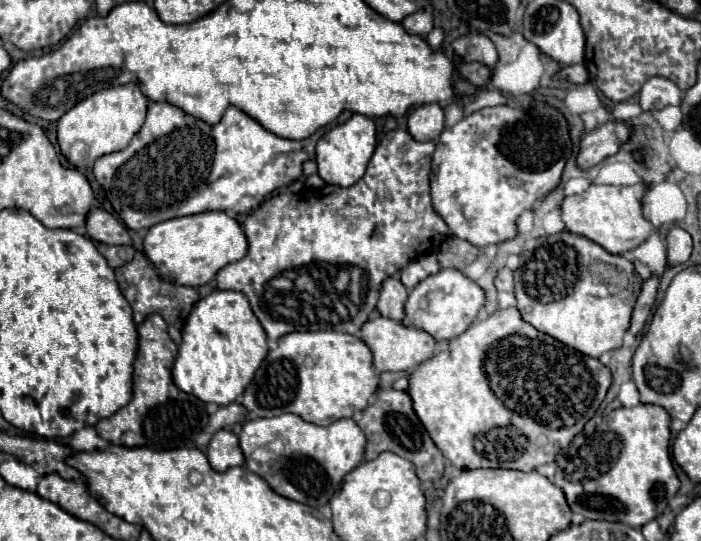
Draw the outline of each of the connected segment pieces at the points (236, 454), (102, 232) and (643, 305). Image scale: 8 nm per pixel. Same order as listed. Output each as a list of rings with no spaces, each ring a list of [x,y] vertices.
[[[219,430],[211,438],[211,442],[207,446],[207,458],[209,458],[209,464],[213,466],[213,470],[217,470],[217,472],[223,472],[233,466],[241,466],[241,462],[245,460],[243,452],[239,448],[239,438],[229,430]]]
[[[95,208],[87,214],[85,228],[93,240],[103,242],[103,244],[129,244],[131,242],[125,224],[115,220],[103,208]]]
[[[653,274],[651,278],[647,278],[643,282],[643,288],[641,288],[641,294],[637,298],[637,304],[635,304],[635,310],[633,310],[633,318],[631,318],[631,332],[633,334],[639,334],[653,310],[653,304],[655,304],[655,298],[657,298],[657,290],[659,290],[659,276]]]

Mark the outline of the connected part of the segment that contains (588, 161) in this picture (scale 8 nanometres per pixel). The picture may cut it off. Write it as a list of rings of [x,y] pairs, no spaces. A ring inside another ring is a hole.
[[[609,122],[605,126],[595,128],[593,132],[587,132],[579,144],[577,166],[581,170],[589,170],[597,166],[605,158],[613,156],[619,150],[619,144],[627,136],[629,136],[629,128],[621,122]]]

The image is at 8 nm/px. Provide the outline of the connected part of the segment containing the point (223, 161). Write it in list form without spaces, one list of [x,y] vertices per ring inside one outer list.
[[[151,102],[147,120],[143,128],[135,134],[131,144],[125,150],[101,156],[95,166],[95,178],[103,186],[107,200],[121,216],[121,220],[131,230],[151,228],[169,218],[221,210],[245,214],[257,208],[273,190],[291,184],[301,176],[301,166],[305,160],[315,160],[315,144],[317,136],[309,136],[305,140],[287,140],[275,136],[267,128],[263,128],[255,118],[247,116],[235,106],[225,110],[225,116],[215,126],[185,114],[181,108],[171,102]]]

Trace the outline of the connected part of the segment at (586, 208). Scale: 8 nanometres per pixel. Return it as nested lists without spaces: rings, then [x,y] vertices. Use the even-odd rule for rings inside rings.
[[[639,182],[635,186],[607,186],[607,184],[591,184],[585,192],[577,196],[569,196],[561,204],[561,220],[567,232],[579,234],[595,244],[601,244],[611,254],[623,254],[637,248],[645,242],[653,232],[653,224],[643,218],[641,212],[641,194],[645,184]]]

